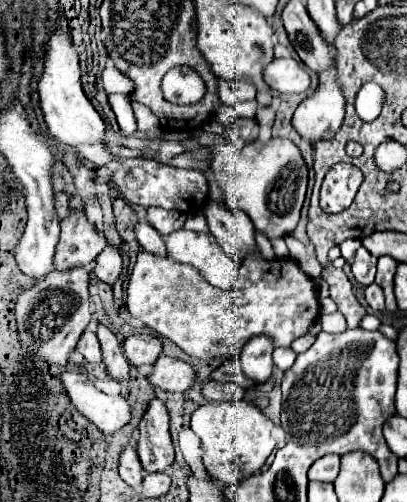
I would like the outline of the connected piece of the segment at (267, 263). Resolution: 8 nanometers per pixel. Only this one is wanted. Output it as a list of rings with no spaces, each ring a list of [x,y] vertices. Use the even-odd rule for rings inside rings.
[[[140,250],[128,280],[126,308],[134,318],[142,320],[160,336],[172,340],[182,352],[200,360],[240,356],[242,346],[258,334],[270,334],[276,340],[276,346],[290,346],[296,338],[304,336],[320,316],[320,300],[314,278],[302,268],[302,264],[292,258],[268,260],[260,252],[252,252],[242,260],[234,290],[222,290],[208,284],[200,270],[190,264],[176,262],[168,254]]]

